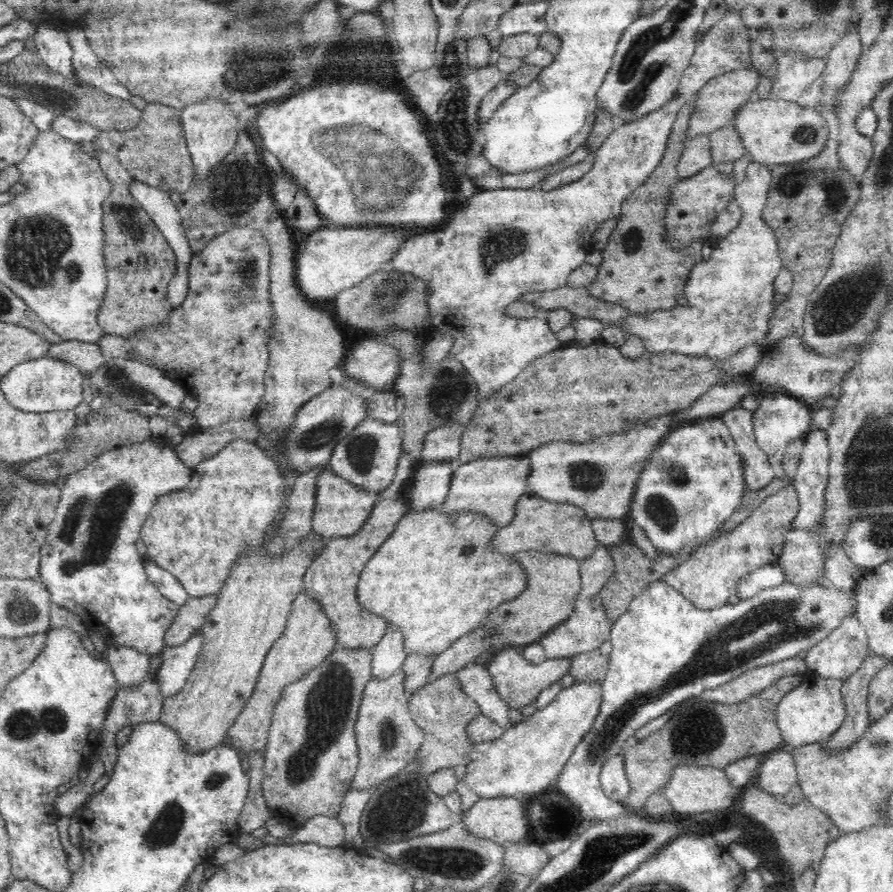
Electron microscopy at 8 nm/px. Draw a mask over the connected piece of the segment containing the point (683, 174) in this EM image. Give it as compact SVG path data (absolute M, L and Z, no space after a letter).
M706 134L687 140L677 166L680 179L690 178L713 164L710 139L711 136Z

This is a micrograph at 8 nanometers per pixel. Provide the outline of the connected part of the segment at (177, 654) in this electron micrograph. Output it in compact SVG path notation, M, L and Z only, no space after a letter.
M193 634L184 644L164 647L161 651L162 662L156 680L162 697L168 699L184 689L194 664L202 652L204 635Z

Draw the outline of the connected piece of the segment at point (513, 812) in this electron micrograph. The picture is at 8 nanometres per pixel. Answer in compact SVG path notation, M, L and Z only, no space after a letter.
M516 796L479 798L462 815L466 830L476 838L486 838L496 844L520 843L528 832L529 802Z

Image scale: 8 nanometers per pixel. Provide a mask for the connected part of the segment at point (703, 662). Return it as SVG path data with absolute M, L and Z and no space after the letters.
M664 578L656 580L656 582L652 582L652 584L648 584L638 596L634 597L634 600L629 604L626 612L614 622L613 627L611 628L610 640L612 643L612 651L609 654L610 660L606 678L601 683L602 704L600 706L600 713L596 717L593 727L586 734L586 737L573 750L572 756L568 759L565 768L556 779L555 784L561 792L565 794L566 798L571 800L572 803L580 809L580 816L582 816L584 820L606 822L606 820L614 820L614 818L622 818L622 816L628 815L630 810L625 805L614 801L605 795L602 785L600 784L599 776L606 760L610 760L612 756L618 756L620 752L624 752L624 749L627 747L626 741L628 738L634 737L639 728L646 726L648 722L652 722L654 718L658 718L658 716L662 716L662 714L666 714L666 712L669 712L670 710L679 709L681 705L689 699L694 701L694 699L701 696L707 689L719 688L726 684L726 682L730 682L730 680L734 680L734 678L741 676L742 673L749 672L752 668L758 668L758 666L764 666L765 664L776 664L777 662L796 657L799 652L812 648L816 643L820 642L823 638L826 638L835 628L838 628L842 619L848 613L854 613L854 615L856 615L856 610L857 600L854 588L852 588L852 590L840 590L833 585L830 586L827 582L818 584L818 586L808 586L808 588L798 588L790 582L784 582L774 588L761 590L753 597L734 600L720 608L713 608L710 610L696 608L689 600L686 600L685 596L682 596L680 592L674 590L674 588L666 583Z

